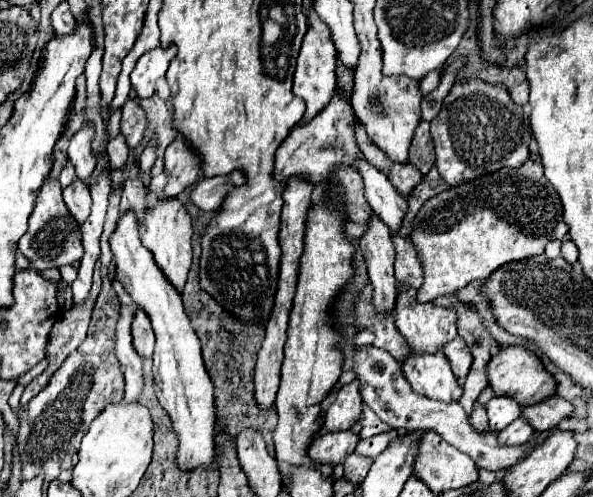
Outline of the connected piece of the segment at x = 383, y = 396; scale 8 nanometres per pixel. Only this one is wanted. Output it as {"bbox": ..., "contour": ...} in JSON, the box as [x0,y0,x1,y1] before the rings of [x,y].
{"bbox":[353,345,525,471],"contour":[[[375,345],[357,347],[355,355],[353,355],[353,371],[357,373],[357,381],[359,381],[359,389],[361,389],[361,397],[363,397],[365,405],[369,405],[381,421],[385,421],[389,427],[393,427],[397,431],[433,429],[433,431],[441,433],[441,437],[447,443],[451,443],[459,451],[467,453],[475,461],[477,467],[489,469],[489,471],[499,471],[499,469],[507,469],[507,467],[515,465],[525,451],[523,445],[501,447],[497,443],[497,433],[477,433],[469,425],[467,413],[459,403],[447,405],[447,403],[439,403],[429,397],[417,395],[411,389],[409,381],[403,377],[403,369],[397,363],[397,359],[385,349],[379,349]]]}

